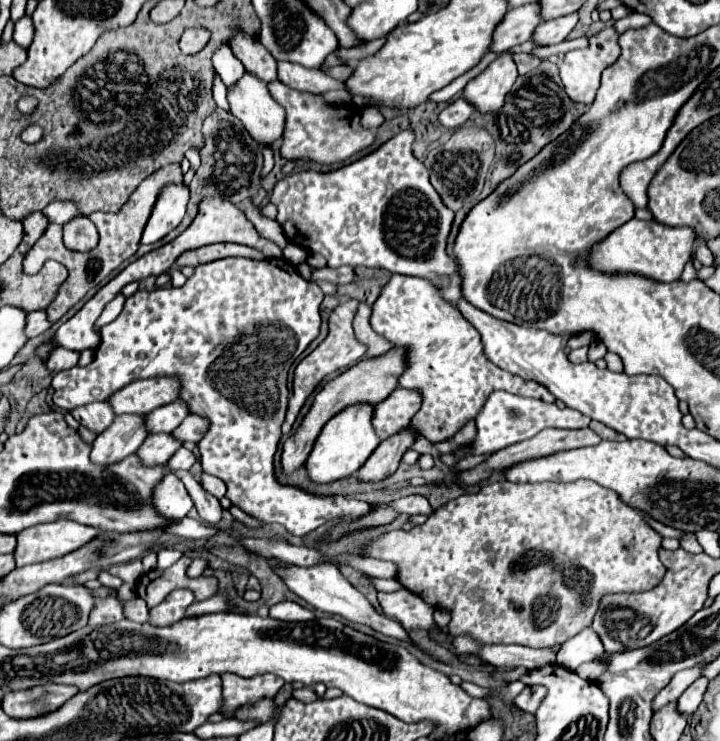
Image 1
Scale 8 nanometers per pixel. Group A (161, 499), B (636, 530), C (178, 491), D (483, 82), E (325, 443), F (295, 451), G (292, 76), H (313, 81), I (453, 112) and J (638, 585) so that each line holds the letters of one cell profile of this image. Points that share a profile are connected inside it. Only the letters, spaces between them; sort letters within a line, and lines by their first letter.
A C
B J
D
E
F
G H
I

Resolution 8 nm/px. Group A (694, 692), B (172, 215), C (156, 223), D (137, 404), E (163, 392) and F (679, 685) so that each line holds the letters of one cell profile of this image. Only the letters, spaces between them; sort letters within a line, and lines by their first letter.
A
B C
D E
F

